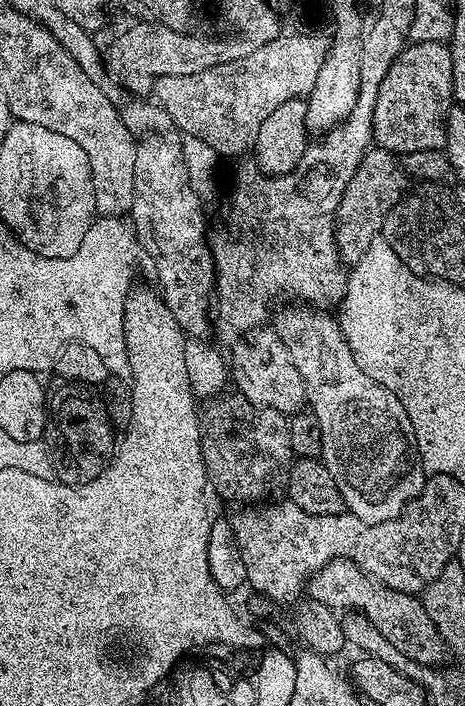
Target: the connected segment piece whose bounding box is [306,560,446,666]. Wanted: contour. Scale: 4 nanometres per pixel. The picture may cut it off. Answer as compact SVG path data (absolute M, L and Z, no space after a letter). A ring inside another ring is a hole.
M332 560L308 577L306 592L311 599L322 602L333 610L355 610L363 612L366 618L378 628L388 641L394 642L407 659L419 665L443 665L446 660L446 649L439 636L434 622L430 620L421 601L407 592L395 592L377 584L371 576L361 572L348 560Z

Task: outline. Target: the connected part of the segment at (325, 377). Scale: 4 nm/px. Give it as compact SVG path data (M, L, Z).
M284 306L276 316L274 327L294 362L294 370L302 374L307 407L322 430L322 450L326 470L334 474L334 482L344 499L344 507L367 524L390 522L424 489L426 473L420 463L410 418L391 392L374 382L354 362L354 354L340 329L335 315L311 306Z

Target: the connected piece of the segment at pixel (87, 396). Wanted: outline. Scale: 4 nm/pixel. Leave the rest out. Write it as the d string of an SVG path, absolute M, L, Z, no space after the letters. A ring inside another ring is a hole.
M64 382L56 393L46 400L46 423L42 437L48 445L48 456L52 459L55 479L61 484L76 484L98 478L112 461L118 443L117 433L106 414L103 395L93 385Z

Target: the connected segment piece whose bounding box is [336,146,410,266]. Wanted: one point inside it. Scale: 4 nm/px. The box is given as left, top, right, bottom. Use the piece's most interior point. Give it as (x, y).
(379, 182)

